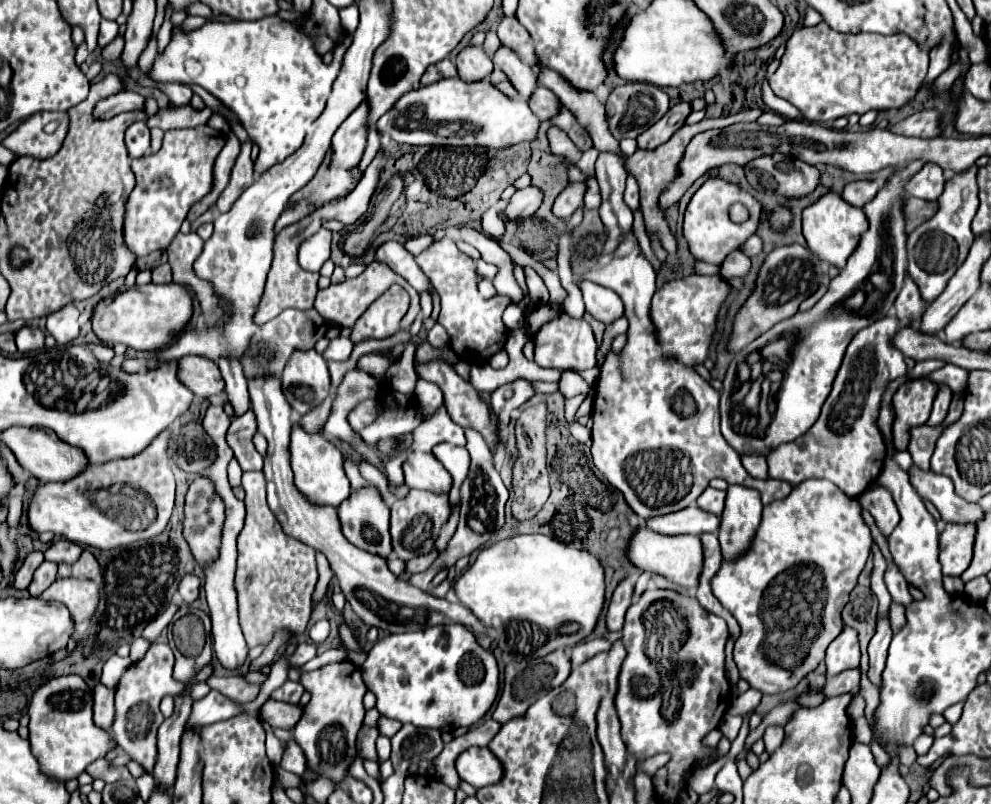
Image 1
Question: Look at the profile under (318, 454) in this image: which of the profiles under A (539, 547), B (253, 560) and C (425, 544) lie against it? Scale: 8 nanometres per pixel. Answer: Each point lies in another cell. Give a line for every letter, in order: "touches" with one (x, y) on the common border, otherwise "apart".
A: apart
B: apart
C: apart

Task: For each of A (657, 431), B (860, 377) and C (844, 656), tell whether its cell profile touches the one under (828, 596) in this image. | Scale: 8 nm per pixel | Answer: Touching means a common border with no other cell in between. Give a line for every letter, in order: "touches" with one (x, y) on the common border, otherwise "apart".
A: touches (779, 500)
B: touches (831, 482)
C: touches (831, 641)

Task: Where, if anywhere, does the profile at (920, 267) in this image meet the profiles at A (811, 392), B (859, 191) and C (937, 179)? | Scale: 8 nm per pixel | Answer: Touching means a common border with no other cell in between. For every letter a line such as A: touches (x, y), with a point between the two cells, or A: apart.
A: touches (907, 253)
B: apart
C: touches (943, 189)

